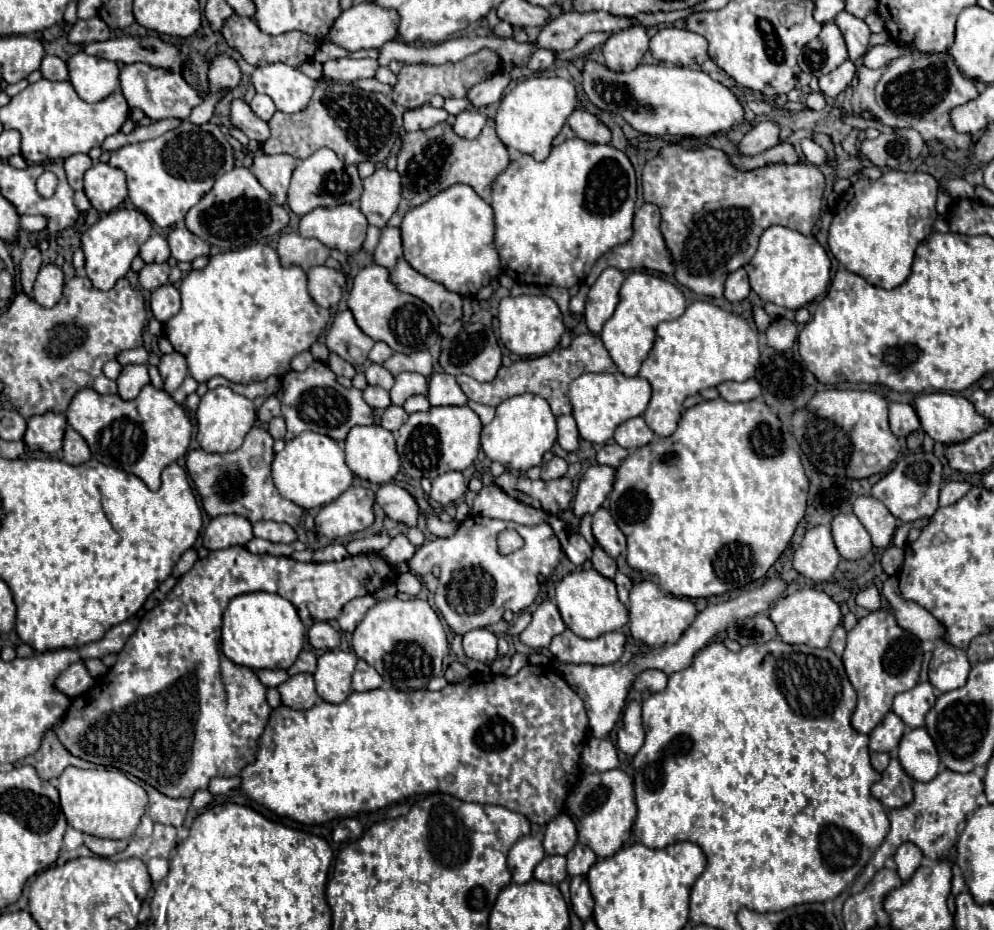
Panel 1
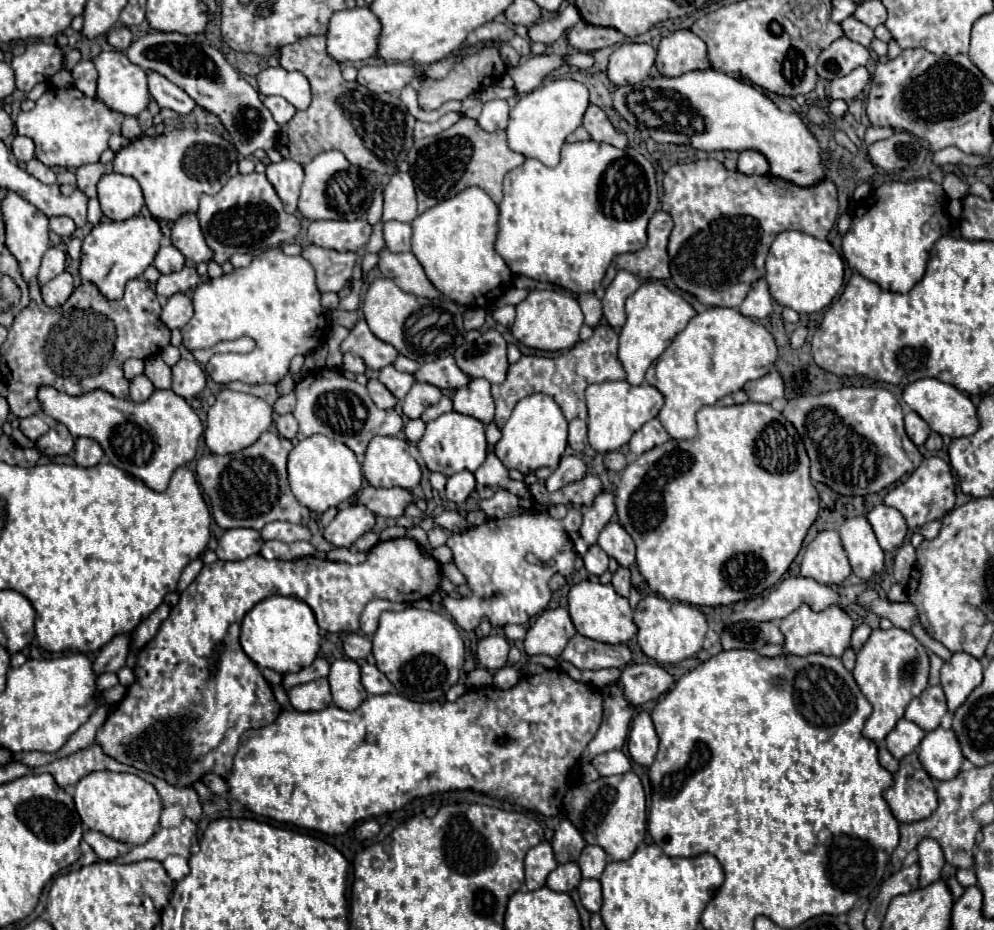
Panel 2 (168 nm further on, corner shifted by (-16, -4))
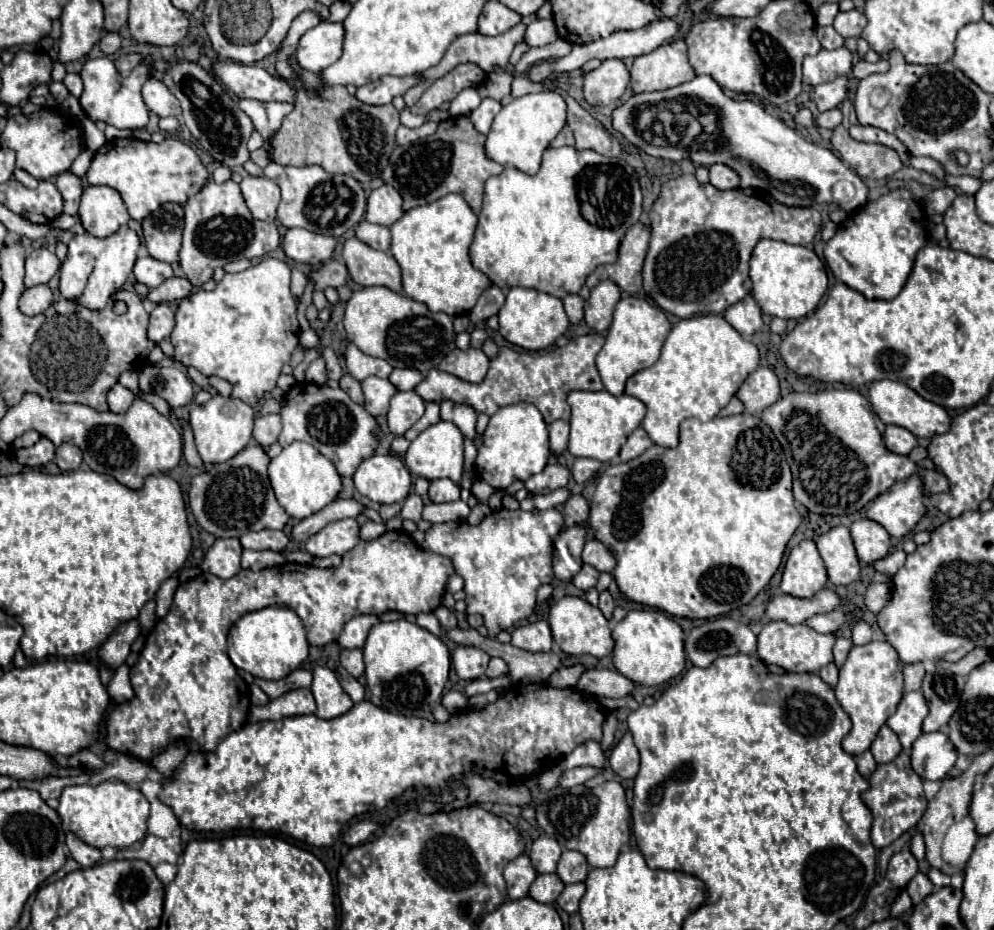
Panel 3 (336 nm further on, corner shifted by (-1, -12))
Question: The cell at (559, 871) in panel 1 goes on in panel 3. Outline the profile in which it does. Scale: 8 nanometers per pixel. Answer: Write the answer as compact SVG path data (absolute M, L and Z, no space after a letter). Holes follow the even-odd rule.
M539 874L529 888L529 896L541 904L553 904L565 884L557 874Z

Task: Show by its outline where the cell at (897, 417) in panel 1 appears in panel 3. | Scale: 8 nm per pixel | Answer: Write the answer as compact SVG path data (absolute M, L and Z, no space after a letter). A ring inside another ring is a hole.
M891 424L885 430L885 446L893 450L893 454L909 454L917 446L917 438L909 430Z

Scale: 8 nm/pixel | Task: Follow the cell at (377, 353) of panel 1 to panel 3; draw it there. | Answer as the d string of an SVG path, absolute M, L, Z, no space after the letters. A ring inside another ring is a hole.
M397 368L391 372L389 380L397 390L415 390L415 386L421 384L423 374L419 370L411 370L411 368L405 368L405 370Z

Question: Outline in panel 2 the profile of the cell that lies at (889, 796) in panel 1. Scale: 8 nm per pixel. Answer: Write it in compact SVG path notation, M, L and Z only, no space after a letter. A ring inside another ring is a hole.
M916 752L900 760L894 786L884 790L884 798L898 822L916 822L936 810L938 800L932 778L922 768Z

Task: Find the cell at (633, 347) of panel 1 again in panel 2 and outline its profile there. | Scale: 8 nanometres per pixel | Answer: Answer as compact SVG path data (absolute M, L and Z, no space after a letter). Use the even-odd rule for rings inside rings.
M644 282L628 300L626 300L626 324L620 330L620 350L618 358L626 370L626 380L634 386L644 382L648 366L666 350L672 338L686 328L688 320L696 314L690 302L680 294L666 288L662 282Z

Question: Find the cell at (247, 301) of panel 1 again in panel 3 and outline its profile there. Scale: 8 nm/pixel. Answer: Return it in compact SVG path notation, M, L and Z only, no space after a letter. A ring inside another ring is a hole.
M265 258L259 264L247 268L239 274L225 274L217 288L207 292L199 290L181 300L175 312L175 328L171 332L171 344L175 348L173 358L183 366L195 366L199 372L207 376L219 376L233 386L231 396L243 400L245 404L255 404L263 398L265 392L273 390L281 368L289 362L295 346L299 344L299 322L297 322L297 306L289 290L291 270L285 262L275 258Z

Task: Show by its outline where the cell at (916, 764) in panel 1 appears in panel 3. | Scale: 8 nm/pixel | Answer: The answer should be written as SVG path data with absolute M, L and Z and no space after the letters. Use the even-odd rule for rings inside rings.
M945 732L921 734L917 742L913 742L911 764L923 780L943 780L949 770L955 766L957 750L953 750L953 742Z

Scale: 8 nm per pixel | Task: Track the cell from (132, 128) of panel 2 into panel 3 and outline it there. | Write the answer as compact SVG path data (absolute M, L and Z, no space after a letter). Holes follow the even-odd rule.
M67 74L65 76L65 80L63 80L63 84L67 86L67 90L73 94L73 96L81 96L81 92L83 92L83 82L81 82L81 78L79 78L79 74Z

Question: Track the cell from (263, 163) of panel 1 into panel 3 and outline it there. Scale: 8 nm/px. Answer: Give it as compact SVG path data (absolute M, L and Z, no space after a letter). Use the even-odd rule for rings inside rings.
M245 176L241 180L241 194L253 214L253 218L263 222L273 222L277 218L277 206L281 200L281 190L269 178Z

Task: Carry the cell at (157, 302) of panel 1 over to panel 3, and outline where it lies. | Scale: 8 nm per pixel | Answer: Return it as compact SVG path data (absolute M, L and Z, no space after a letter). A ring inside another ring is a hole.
M157 304L151 312L151 320L149 320L149 328L147 328L147 336L151 342L159 344L161 340L169 338L171 330L175 326L175 316L173 310L167 304Z

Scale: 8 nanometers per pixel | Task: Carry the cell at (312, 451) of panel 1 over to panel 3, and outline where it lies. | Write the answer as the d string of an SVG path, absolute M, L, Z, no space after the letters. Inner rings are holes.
M291 442L283 448L283 452L269 462L269 480L277 502L285 508L285 512L297 520L303 520L329 502L333 502L341 490L341 478L333 466L319 450L309 446L307 442Z

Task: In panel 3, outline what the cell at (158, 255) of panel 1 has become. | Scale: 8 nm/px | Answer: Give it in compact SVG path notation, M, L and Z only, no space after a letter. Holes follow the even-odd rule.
M145 256L145 258L139 258L135 262L133 276L135 276L137 282L145 284L147 288L155 288L163 280L167 280L167 278L173 276L173 268L167 262L159 262L159 260L151 258L151 256Z

